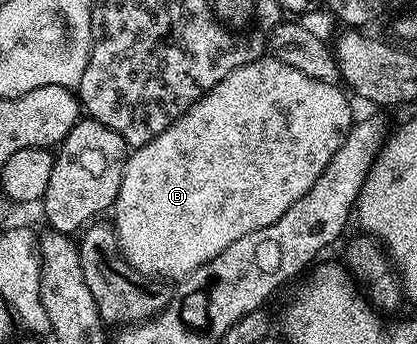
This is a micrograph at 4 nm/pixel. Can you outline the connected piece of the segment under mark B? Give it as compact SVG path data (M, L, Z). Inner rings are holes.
M263 56L258 61L244 64L228 76L224 76L224 80L220 80L220 84L216 84L216 88L209 90L168 129L157 134L148 144L137 147L127 157L126 167L120 180L120 192L112 207L114 235L118 237L118 246L122 249L122 255L138 271L155 280L171 280L170 278L181 280L194 270L211 262L216 256L220 256L220 252L224 252L224 248L228 248L228 244L236 244L236 240L240 240L240 236L248 236L260 228L268 228L268 224L276 224L276 220L280 220L280 216L284 216L284 212L288 212L288 208L292 208L292 204L296 204L296 200L300 200L304 196L304 192L308 192L308 188L312 188L312 184L316 184L316 180L320 180L320 176L328 168L332 156L336 156L336 152L345 140L346 134L356 118L345 93L347 94L347 91L341 85L324 80L314 80L312 76L304 76L304 72L296 72L296 68L288 68L288 64L284 64L272 56Z

